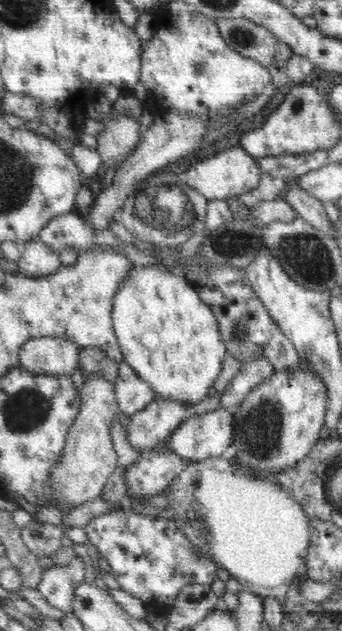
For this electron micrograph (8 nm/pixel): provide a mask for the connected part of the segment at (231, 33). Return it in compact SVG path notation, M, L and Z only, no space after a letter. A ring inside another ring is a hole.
M219 18L215 20L225 43L248 59L270 66L277 52L277 37L267 27L245 18Z

